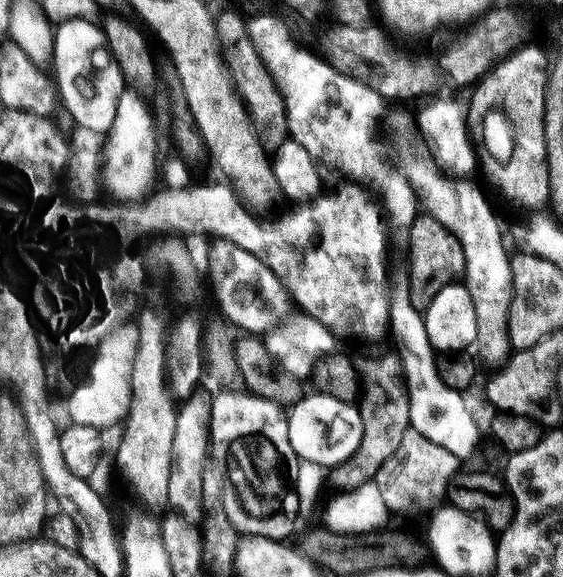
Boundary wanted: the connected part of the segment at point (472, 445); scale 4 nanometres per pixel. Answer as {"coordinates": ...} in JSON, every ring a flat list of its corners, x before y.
{"coordinates":[[405,274,393,276,390,292,389,334,398,338,402,354,402,368,410,398,410,425,428,441,444,445,459,461,466,458,478,447,478,427,474,417,466,408,466,395,449,387,440,370,440,359,428,337,425,314,414,304,410,296,410,281]]}

